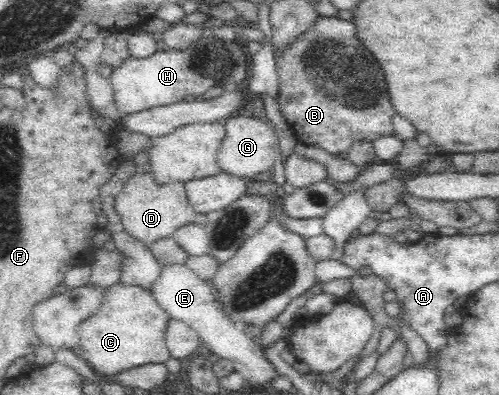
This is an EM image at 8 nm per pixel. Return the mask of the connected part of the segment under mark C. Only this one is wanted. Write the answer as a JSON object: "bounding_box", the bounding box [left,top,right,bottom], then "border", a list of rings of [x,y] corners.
{"bounding_box":[75,281,171,378],"border":[[[119,281],[106,288],[102,305],[94,315],[78,325],[76,337],[80,343],[75,349],[92,369],[112,378],[120,371],[147,363],[166,363],[170,350],[166,347],[165,333],[171,317],[155,300],[151,290],[126,285]]]}

